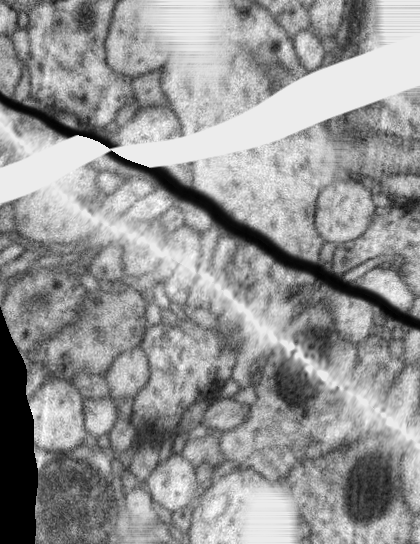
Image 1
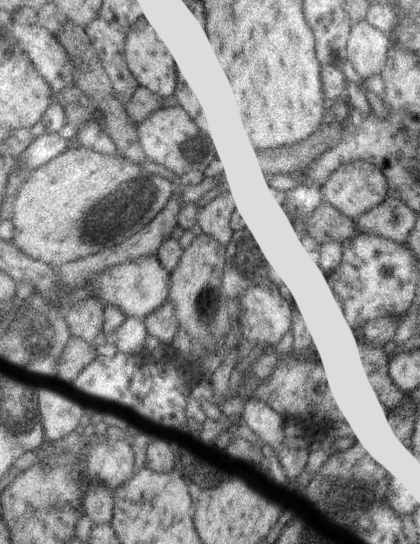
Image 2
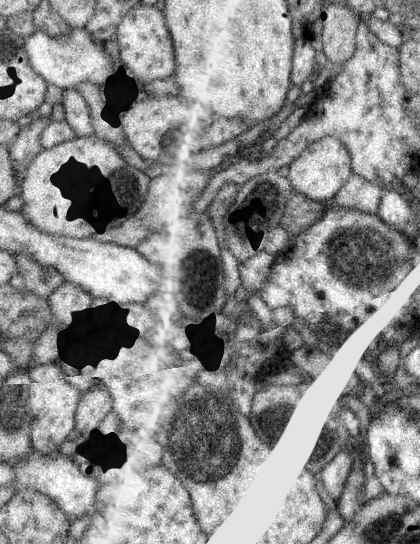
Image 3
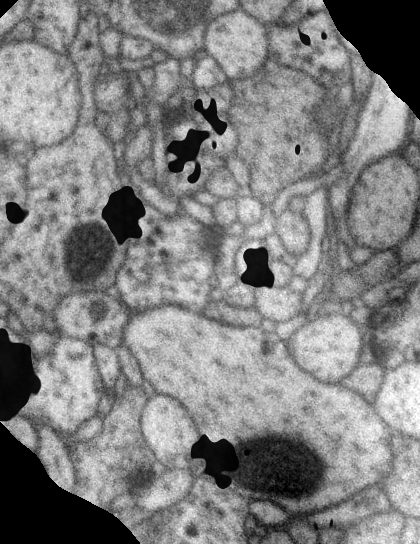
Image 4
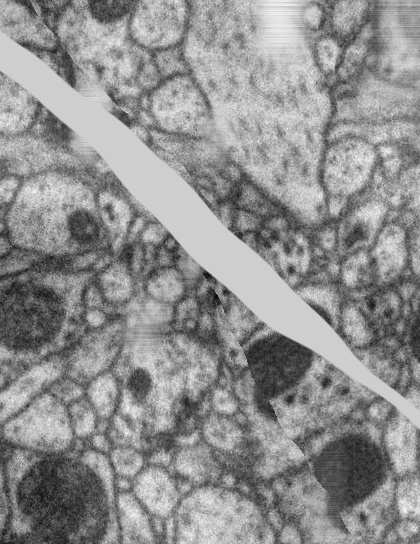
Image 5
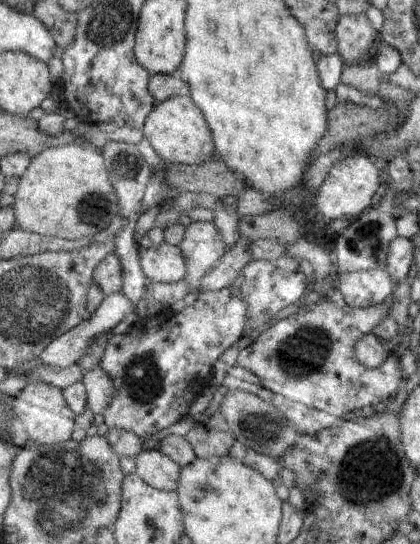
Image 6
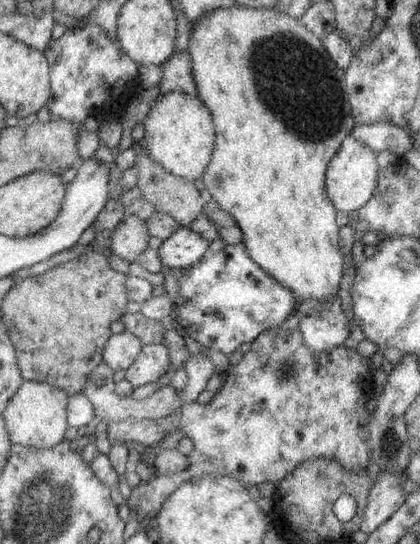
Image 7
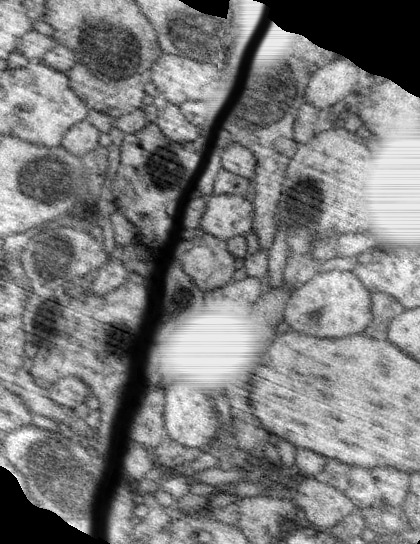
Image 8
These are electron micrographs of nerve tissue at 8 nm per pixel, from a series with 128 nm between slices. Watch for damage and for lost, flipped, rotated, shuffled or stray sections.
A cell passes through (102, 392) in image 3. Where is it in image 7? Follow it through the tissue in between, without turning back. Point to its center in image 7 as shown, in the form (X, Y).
(122, 350)

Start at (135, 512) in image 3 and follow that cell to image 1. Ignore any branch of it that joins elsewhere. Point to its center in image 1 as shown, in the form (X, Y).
(141, 505)

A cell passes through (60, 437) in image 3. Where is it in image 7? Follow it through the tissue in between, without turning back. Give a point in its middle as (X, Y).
(38, 415)

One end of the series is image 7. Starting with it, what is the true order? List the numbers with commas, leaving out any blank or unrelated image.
7, 4, 1, 5, 6, 8, 2, 3

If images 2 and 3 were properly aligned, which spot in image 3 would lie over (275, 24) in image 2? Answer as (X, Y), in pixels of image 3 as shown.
(250, 3)

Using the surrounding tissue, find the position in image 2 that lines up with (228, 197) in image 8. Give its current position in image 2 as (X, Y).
(125, 298)

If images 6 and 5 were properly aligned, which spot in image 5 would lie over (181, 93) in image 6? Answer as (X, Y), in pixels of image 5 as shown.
(184, 71)

